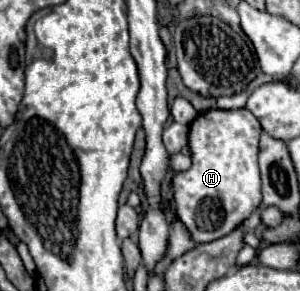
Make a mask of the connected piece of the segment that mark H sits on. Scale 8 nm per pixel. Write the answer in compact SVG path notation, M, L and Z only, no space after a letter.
M246 107L234 111L208 109L190 123L188 147L192 167L188 171L174 173L170 187L174 213L190 231L194 243L208 243L228 235L260 207L260 133L262 127L258 119Z

